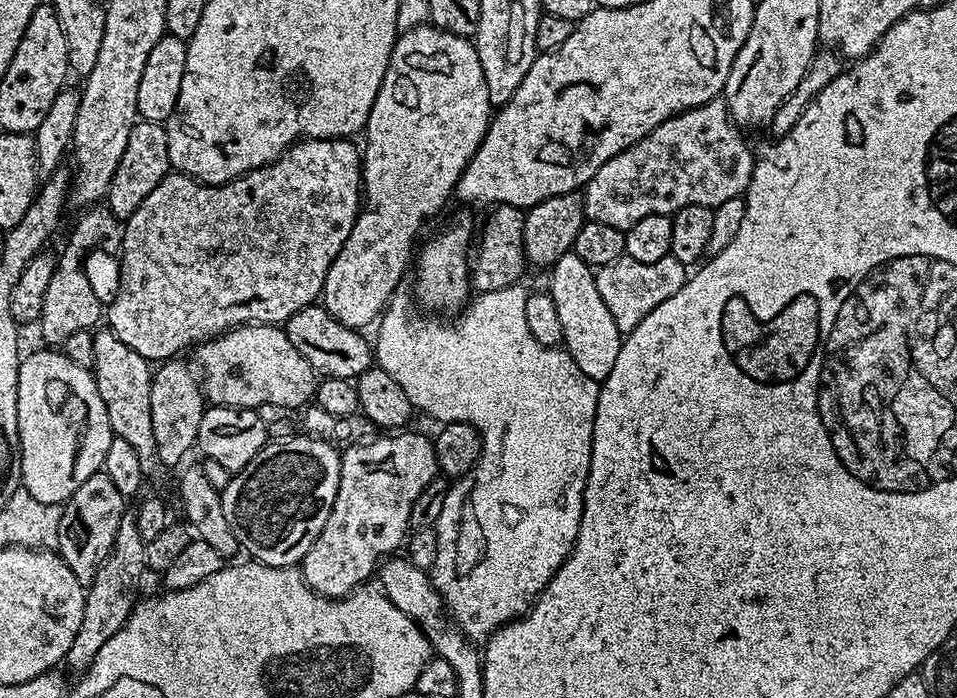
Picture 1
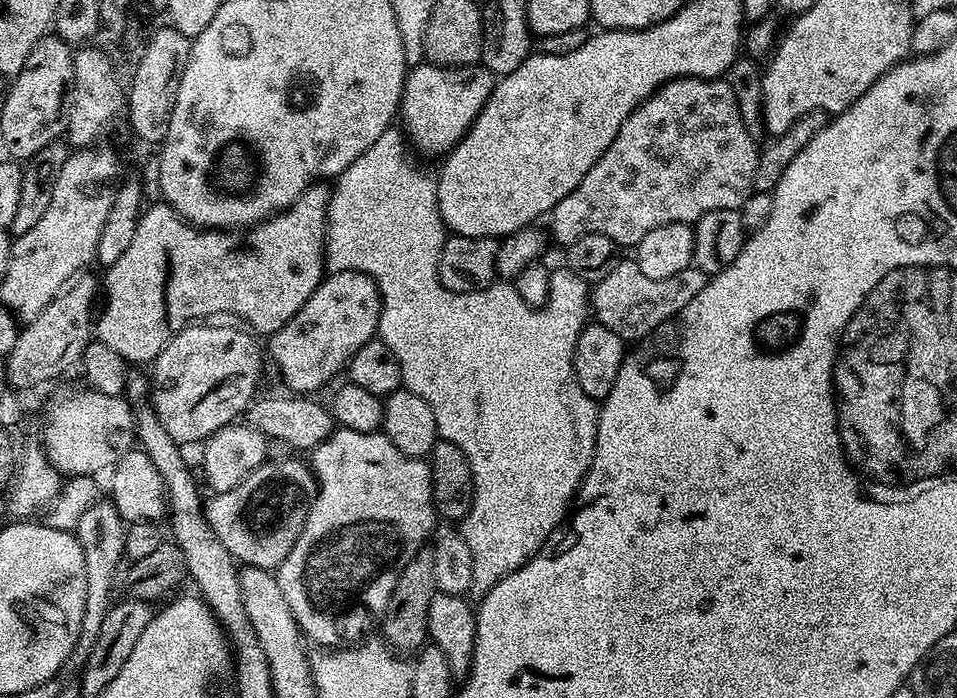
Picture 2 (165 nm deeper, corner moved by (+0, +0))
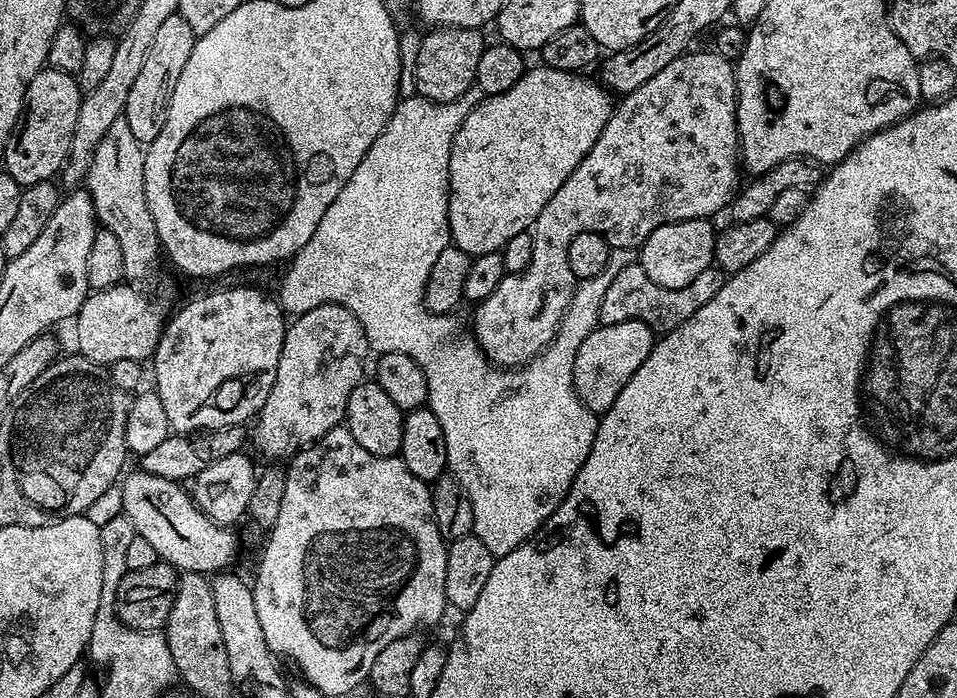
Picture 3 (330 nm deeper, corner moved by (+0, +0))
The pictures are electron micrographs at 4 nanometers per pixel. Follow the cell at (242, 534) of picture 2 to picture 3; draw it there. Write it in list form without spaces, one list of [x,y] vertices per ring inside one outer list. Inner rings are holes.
[[[143,470],[135,471],[129,471],[120,484],[123,515],[134,522],[136,534],[154,546],[157,557],[181,573],[216,574],[227,569],[224,567],[236,556],[236,536],[232,533],[235,531],[211,520],[179,482]]]

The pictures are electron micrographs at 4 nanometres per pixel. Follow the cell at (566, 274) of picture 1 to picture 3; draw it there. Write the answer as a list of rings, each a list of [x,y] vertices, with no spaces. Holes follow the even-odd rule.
[[[631,320],[630,322],[618,322],[617,324],[600,324],[596,327],[588,335],[586,342],[582,342],[582,346],[578,346],[578,354],[574,354],[572,381],[574,382],[574,390],[578,394],[580,401],[591,412],[597,414],[602,414],[606,410],[610,410],[610,406],[614,406],[614,398],[618,398],[618,394],[622,394],[622,386],[626,386],[626,382],[630,382],[634,370],[638,370],[638,366],[642,366],[642,362],[646,362],[653,343],[653,330],[646,322]]]

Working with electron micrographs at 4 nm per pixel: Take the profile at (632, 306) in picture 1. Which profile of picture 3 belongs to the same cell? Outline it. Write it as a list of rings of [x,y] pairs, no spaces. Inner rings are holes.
[[[639,262],[631,264],[618,270],[614,282],[610,282],[610,286],[606,289],[606,298],[602,298],[600,324],[617,324],[637,320],[651,326],[653,333],[669,332],[682,326],[682,322],[686,322],[686,318],[690,318],[695,312],[702,310],[702,306],[706,306],[706,302],[710,302],[710,298],[714,298],[714,294],[718,294],[718,290],[722,290],[725,279],[725,273],[713,266],[702,270],[702,274],[698,274],[698,278],[694,278],[694,282],[690,282],[690,286],[667,288],[658,286],[658,282],[650,282],[650,277],[647,276],[646,270],[642,270]]]

